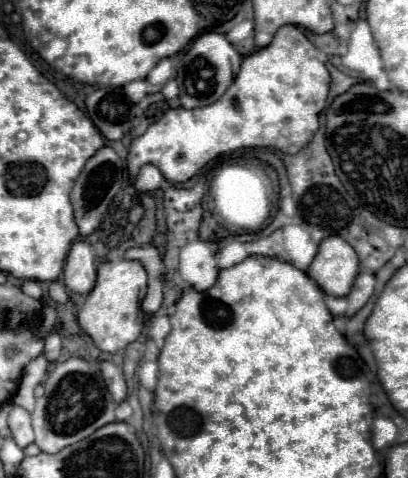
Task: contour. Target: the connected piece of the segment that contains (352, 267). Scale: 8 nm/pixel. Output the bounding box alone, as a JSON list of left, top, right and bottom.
[306,235,358,297]

